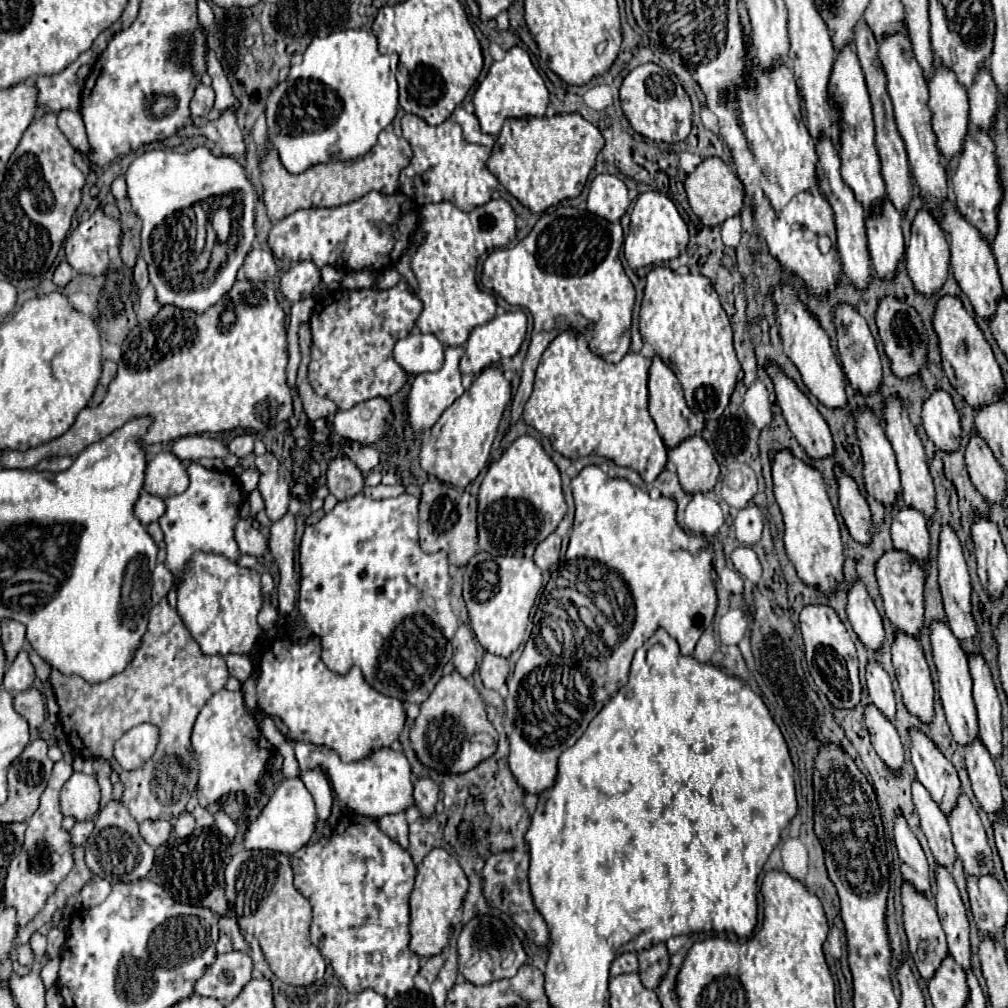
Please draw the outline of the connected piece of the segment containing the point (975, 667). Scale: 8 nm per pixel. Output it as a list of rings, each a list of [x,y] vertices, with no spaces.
[[[969,652],[969,672],[973,678],[973,700],[979,720],[979,736],[989,748],[991,756],[1001,754],[1001,704],[995,684],[991,680],[989,666],[981,654]]]

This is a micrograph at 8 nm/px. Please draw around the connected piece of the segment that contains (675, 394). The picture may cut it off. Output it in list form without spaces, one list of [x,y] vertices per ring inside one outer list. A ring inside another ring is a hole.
[[[653,354],[651,366],[649,366],[649,414],[651,414],[651,418],[657,426],[659,436],[665,440],[665,444],[669,448],[677,446],[681,440],[685,440],[685,436],[699,434],[701,428],[703,428],[703,424],[695,418],[695,414],[685,404],[683,390],[681,390],[681,384],[677,380],[677,376],[657,354]]]

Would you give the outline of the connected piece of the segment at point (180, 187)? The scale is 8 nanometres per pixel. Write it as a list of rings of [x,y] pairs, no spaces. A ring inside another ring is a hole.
[[[199,146],[199,148],[195,148],[195,150],[187,152],[187,154],[179,154],[179,152],[173,152],[173,150],[149,150],[149,152],[143,152],[141,156],[137,156],[137,158],[131,162],[131,166],[129,166],[127,174],[125,174],[125,180],[127,180],[127,196],[129,196],[129,200],[131,200],[131,206],[133,206],[135,214],[141,218],[141,222],[143,222],[143,230],[141,230],[141,254],[143,254],[145,262],[149,264],[149,278],[151,278],[151,284],[155,286],[157,300],[159,300],[161,304],[177,304],[179,308],[195,310],[195,312],[203,312],[205,308],[213,306],[213,304],[215,304],[217,300],[221,300],[223,294],[229,292],[229,288],[233,286],[235,274],[237,274],[237,270],[241,268],[243,258],[245,258],[247,252],[251,250],[251,242],[253,242],[253,238],[255,238],[255,228],[253,228],[253,202],[255,202],[255,192],[253,192],[251,182],[245,178],[243,166],[241,166],[237,160],[229,158],[229,156],[215,156],[215,154],[211,154],[205,146]],[[221,194],[233,194],[235,200],[241,202],[241,218],[239,218],[239,240],[237,240],[237,246],[235,246],[235,250],[229,254],[229,260],[221,262],[221,266],[219,266],[217,262],[211,262],[211,258],[209,258],[209,260],[199,260],[199,258],[197,258],[197,254],[195,254],[195,238],[193,238],[193,236],[187,236],[185,230],[189,230],[189,228],[183,228],[183,218],[185,218],[185,210],[191,208],[193,204],[197,204],[197,202],[201,202],[201,200],[205,200],[205,198],[209,198],[209,196],[221,196]]]

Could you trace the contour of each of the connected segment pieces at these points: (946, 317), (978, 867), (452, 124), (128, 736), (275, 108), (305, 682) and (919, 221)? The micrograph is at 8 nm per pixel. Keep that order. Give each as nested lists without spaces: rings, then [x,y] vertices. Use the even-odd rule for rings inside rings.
[[[945,294],[937,300],[935,312],[933,312],[933,330],[939,336],[943,372],[949,378],[951,386],[967,400],[967,404],[971,404],[973,408],[979,408],[981,404],[993,402],[999,394],[1005,394],[1003,376],[1001,376],[999,364],[993,358],[991,346],[987,344],[975,318],[963,308],[957,296]]]
[[[959,794],[955,808],[949,812],[949,826],[953,844],[963,860],[965,874],[981,876],[981,872],[993,872],[991,848],[977,810],[965,794]]]
[[[457,108],[449,120],[439,126],[429,126],[415,114],[405,114],[401,118],[401,128],[403,138],[411,144],[413,150],[411,164],[399,174],[401,194],[419,206],[447,200],[463,212],[471,212],[473,208],[491,200],[499,180],[487,170],[485,162],[493,150],[495,140],[481,132],[475,114],[467,114],[463,108]]]
[[[139,724],[125,732],[115,742],[115,760],[125,770],[141,768],[155,754],[159,742],[159,728],[153,724]]]
[[[341,30],[341,32],[333,32],[325,38],[313,38],[313,42],[309,44],[309,48],[303,54],[301,64],[291,66],[291,72],[287,76],[285,82],[281,82],[269,96],[267,100],[267,126],[269,126],[269,142],[279,150],[279,158],[283,162],[283,166],[291,172],[291,174],[299,174],[305,168],[319,164],[319,162],[333,162],[333,160],[351,160],[357,156],[365,156],[373,144],[377,142],[377,134],[389,126],[397,114],[397,80],[395,76],[398,70],[399,56],[397,53],[381,54],[377,50],[377,38],[373,36],[373,32],[365,32],[365,30]]]
[[[277,636],[271,648],[261,654],[257,702],[265,714],[279,716],[287,724],[289,738],[327,746],[345,762],[361,760],[373,748],[389,746],[405,724],[403,702],[369,688],[357,666],[347,674],[331,672],[321,662],[319,640],[293,642],[289,636]]]
[[[927,208],[917,210],[905,256],[907,256],[907,272],[919,292],[933,294],[945,284],[949,272],[949,242],[945,240],[945,232],[941,230],[937,218]]]

